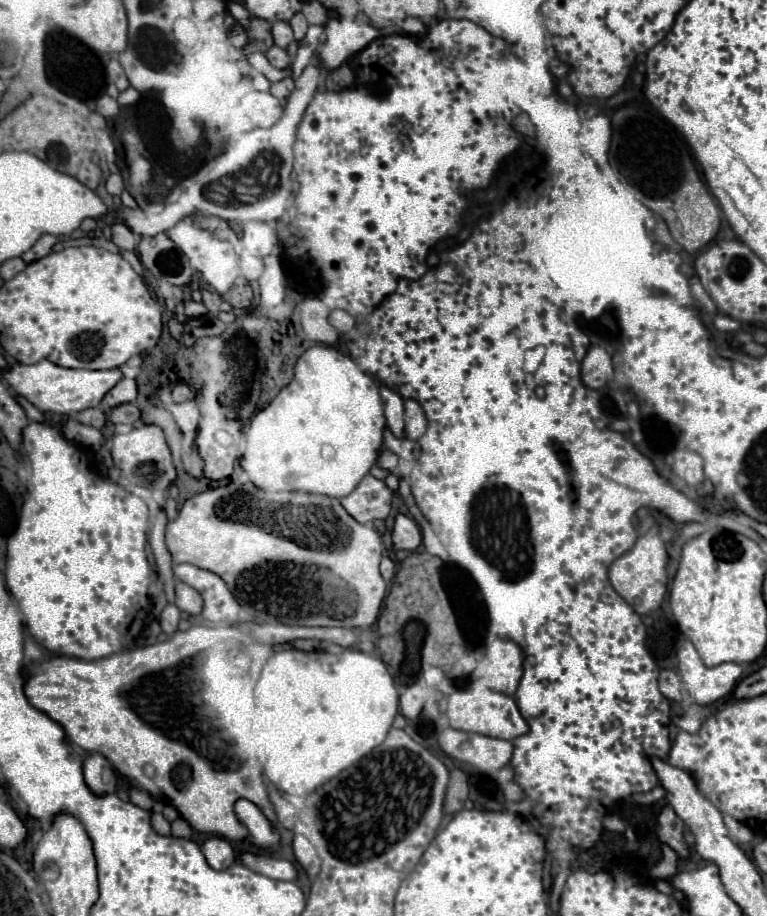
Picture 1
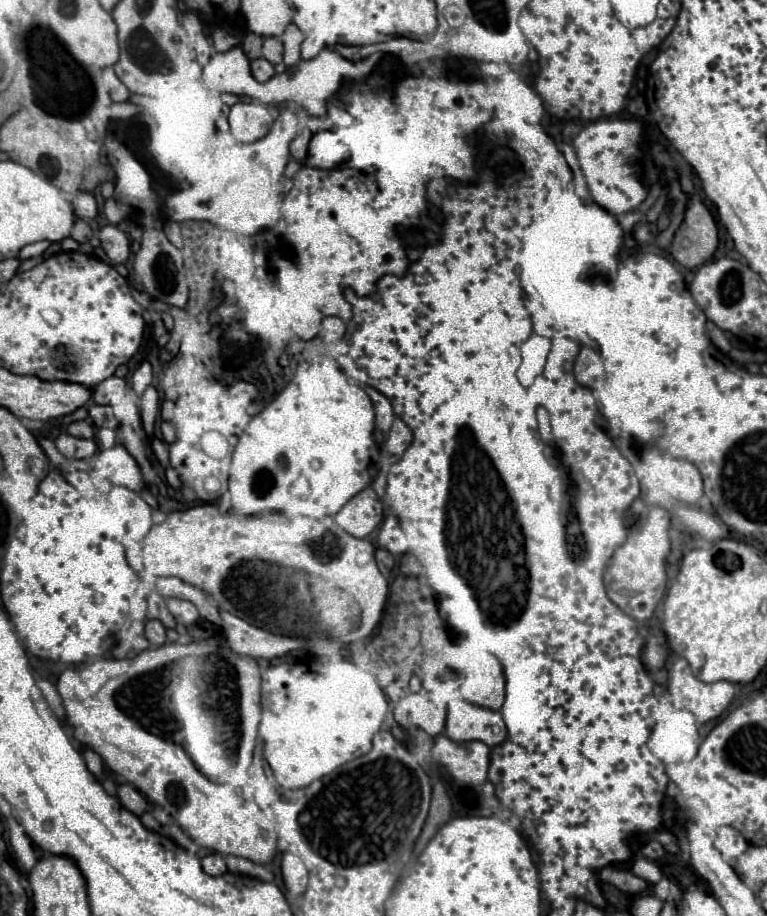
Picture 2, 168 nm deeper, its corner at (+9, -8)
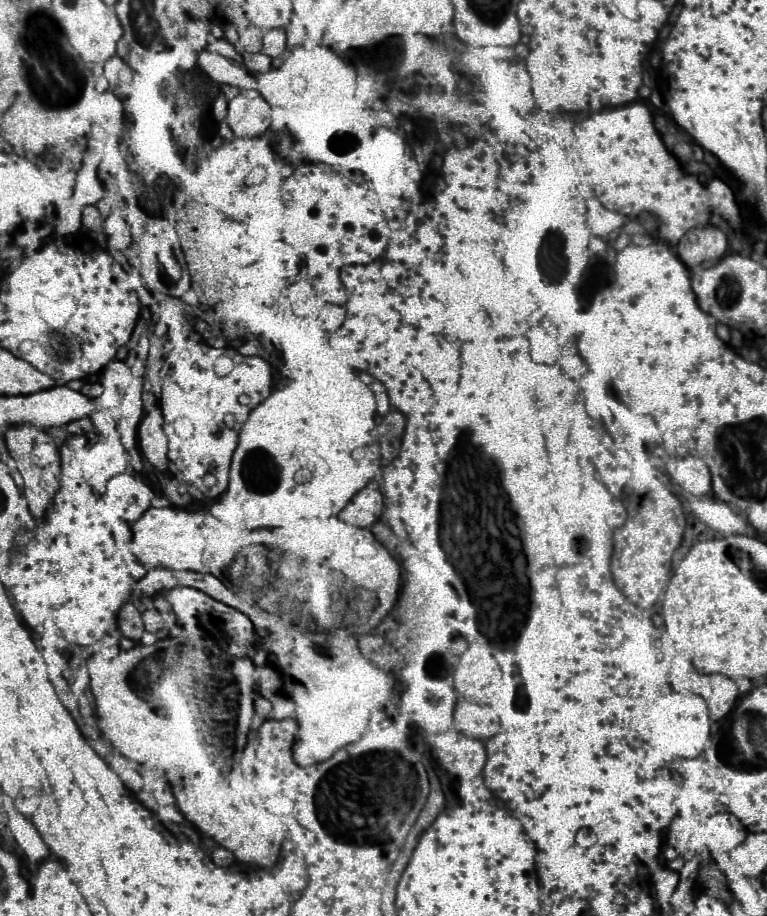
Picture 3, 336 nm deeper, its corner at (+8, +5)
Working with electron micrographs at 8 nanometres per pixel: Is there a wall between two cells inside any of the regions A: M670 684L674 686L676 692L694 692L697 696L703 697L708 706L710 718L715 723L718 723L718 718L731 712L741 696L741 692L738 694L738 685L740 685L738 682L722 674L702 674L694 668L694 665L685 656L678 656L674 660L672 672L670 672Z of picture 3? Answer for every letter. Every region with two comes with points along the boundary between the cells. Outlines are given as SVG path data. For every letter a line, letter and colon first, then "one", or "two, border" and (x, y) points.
A: one

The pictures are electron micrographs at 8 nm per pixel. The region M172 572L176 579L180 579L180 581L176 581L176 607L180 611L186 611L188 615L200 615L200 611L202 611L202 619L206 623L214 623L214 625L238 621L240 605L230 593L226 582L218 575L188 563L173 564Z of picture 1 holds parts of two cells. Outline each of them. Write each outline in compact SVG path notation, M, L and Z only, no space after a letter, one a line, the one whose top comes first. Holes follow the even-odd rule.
M188 563L173 564L174 577L183 583L191 585L199 591L204 600L202 619L206 623L222 625L222 623L236 623L240 605L230 593L226 582L218 575L199 569Z
M176 581L176 607L180 611L186 611L188 615L200 615L203 604L204 600L199 591L183 581Z

